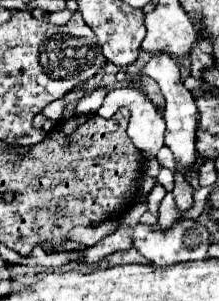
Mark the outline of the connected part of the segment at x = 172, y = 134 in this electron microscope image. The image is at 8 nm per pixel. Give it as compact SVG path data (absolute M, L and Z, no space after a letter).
M157 53L157 55L153 55L153 59L139 73L147 75L147 77L151 77L151 79L155 79L159 83L159 87L161 87L161 91L165 95L165 113L163 113L165 123L167 123L165 145L173 151L175 161L177 161L177 169L191 169L193 161L197 157L197 151L195 151L195 131L197 131L197 115L199 113L197 113L195 97L181 83L177 61L169 53Z

